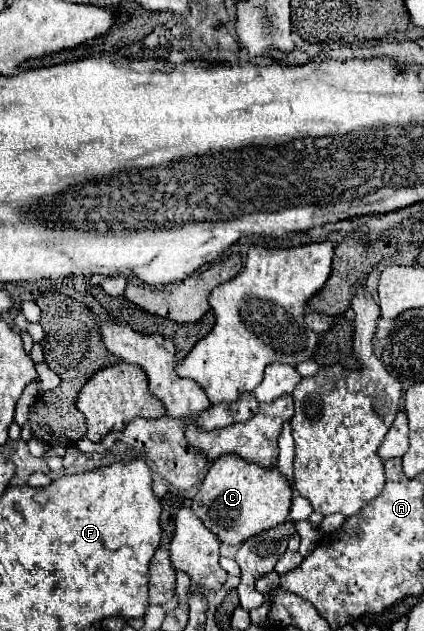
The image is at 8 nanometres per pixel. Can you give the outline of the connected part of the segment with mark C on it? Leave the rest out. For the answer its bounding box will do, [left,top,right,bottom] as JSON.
[191,453,293,545]

